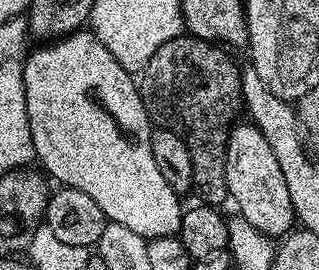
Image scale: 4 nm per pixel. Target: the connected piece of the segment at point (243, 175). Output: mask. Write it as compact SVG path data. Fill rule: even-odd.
M243 120L230 130L230 139L224 142L226 160L226 193L238 205L241 221L255 226L261 234L285 236L291 233L296 222L292 196L288 196L288 184L284 184L284 172L280 172L280 160L272 152L272 144L264 140L258 127Z

